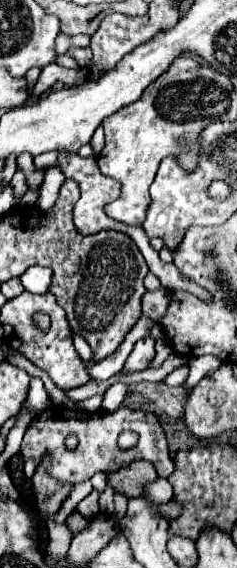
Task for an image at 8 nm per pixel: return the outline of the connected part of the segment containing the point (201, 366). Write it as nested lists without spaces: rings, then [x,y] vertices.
[[[206,355],[206,357],[196,357],[190,361],[190,375],[186,379],[186,387],[192,387],[196,385],[204,375],[208,375],[212,369],[218,369],[220,367],[220,359],[212,357],[212,355]]]

